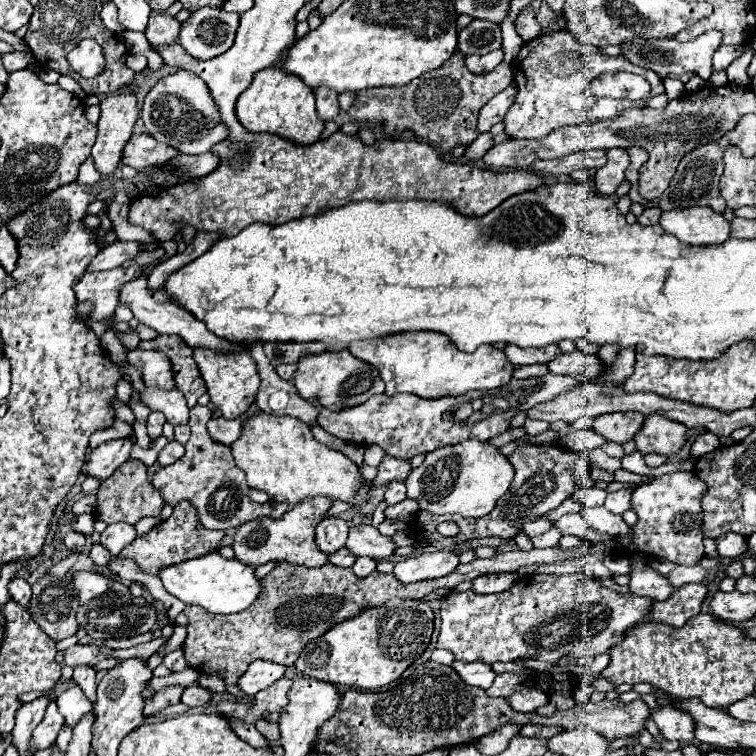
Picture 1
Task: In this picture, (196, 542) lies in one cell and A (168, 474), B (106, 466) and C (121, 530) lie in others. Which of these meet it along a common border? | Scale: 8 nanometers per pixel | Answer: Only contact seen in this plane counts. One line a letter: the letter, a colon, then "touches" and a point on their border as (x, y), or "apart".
A: touches (198, 516)
B: apart
C: touches (128, 544)

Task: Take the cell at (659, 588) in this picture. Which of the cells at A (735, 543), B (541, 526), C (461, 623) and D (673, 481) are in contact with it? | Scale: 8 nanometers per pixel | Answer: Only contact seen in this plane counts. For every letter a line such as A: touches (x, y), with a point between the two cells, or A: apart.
A: apart
B: apart
C: touches (643, 596)
D: touches (641, 553)

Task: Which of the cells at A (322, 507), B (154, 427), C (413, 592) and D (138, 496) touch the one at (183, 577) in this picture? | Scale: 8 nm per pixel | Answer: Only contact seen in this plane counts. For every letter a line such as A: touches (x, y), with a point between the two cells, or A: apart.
A: touches (244, 563)
B: apart
C: touches (228, 613)
D: apart

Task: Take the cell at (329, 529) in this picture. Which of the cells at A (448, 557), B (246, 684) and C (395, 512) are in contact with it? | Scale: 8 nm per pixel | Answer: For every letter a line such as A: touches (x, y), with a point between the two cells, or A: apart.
A: apart
B: apart
C: apart

